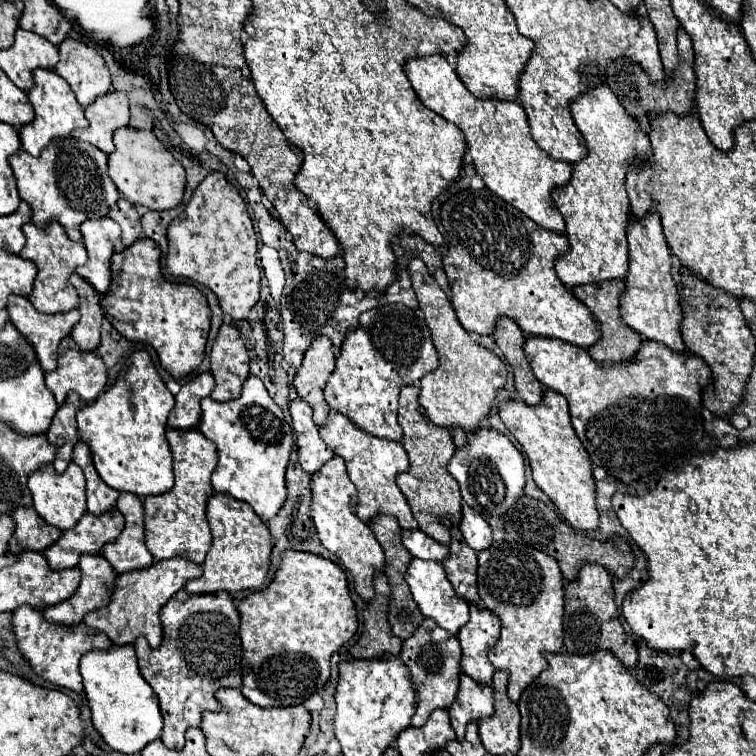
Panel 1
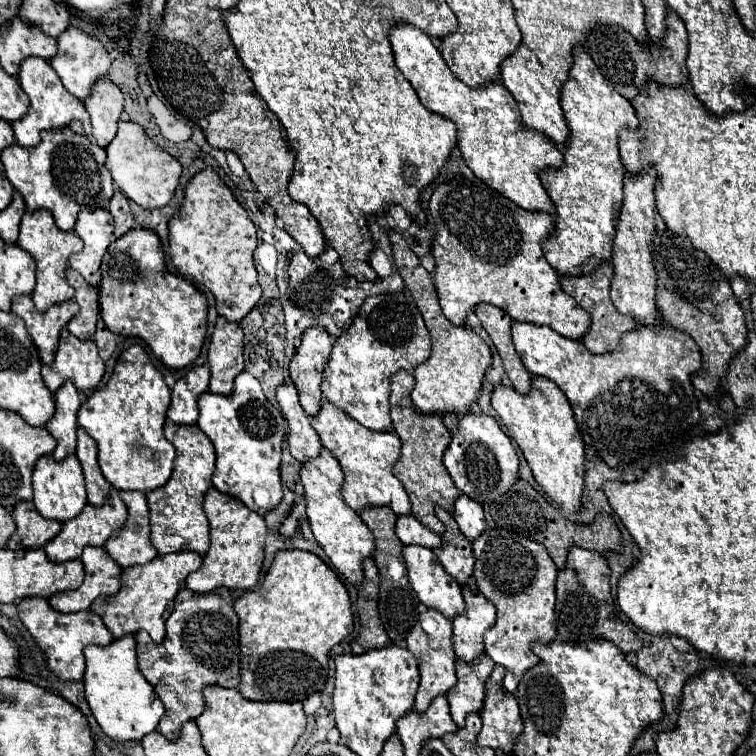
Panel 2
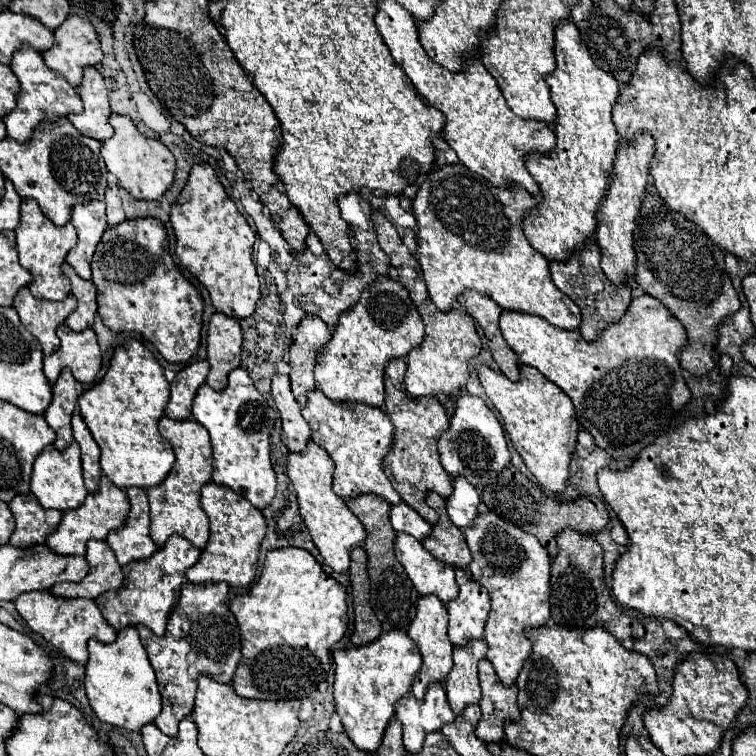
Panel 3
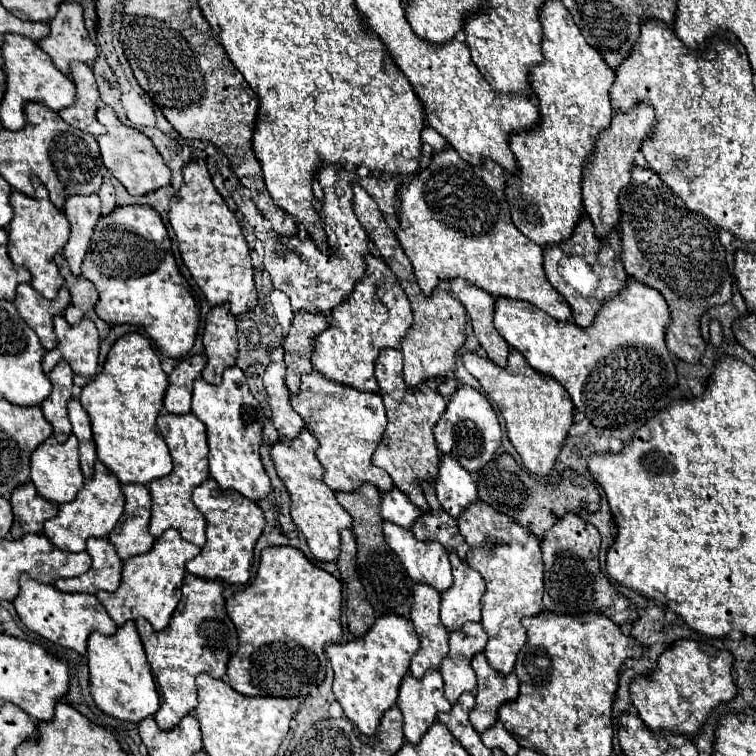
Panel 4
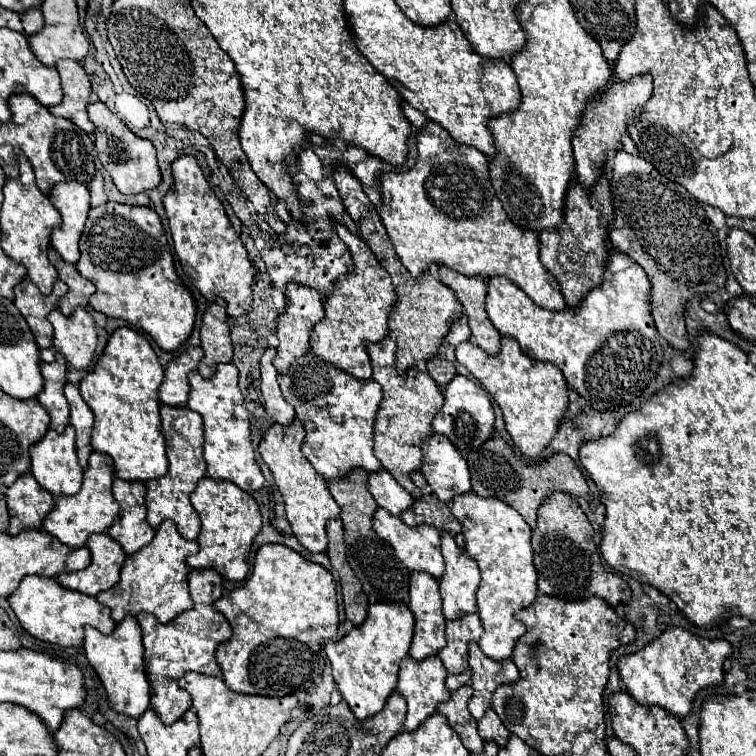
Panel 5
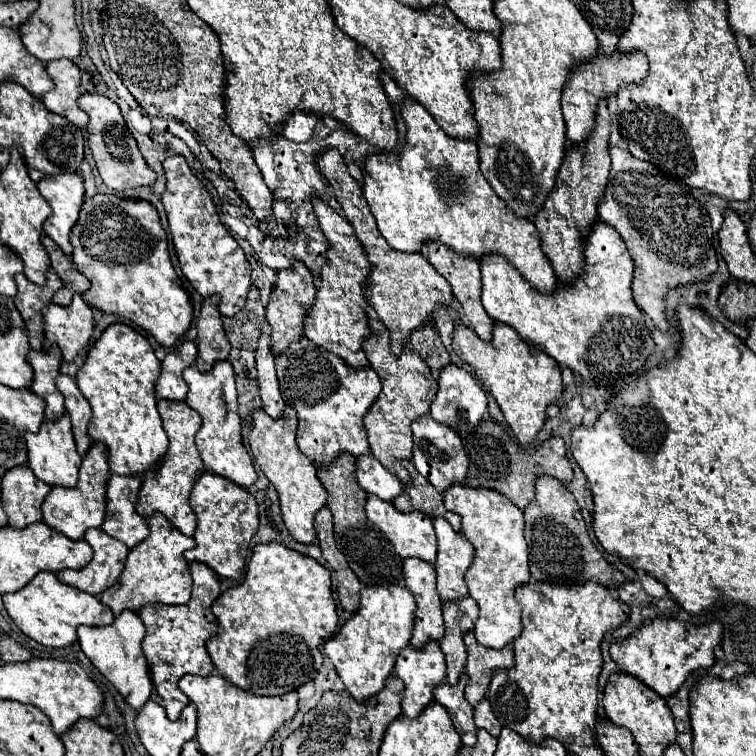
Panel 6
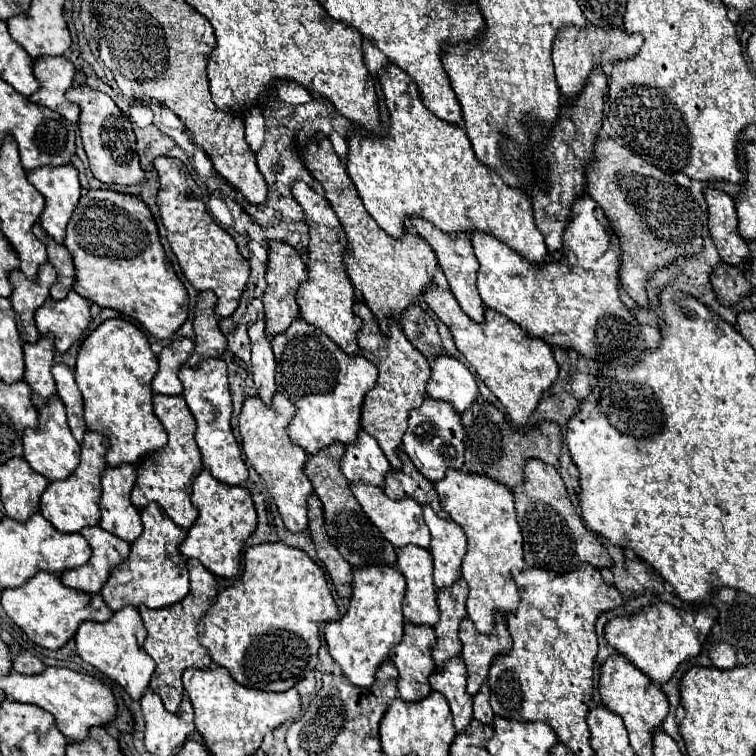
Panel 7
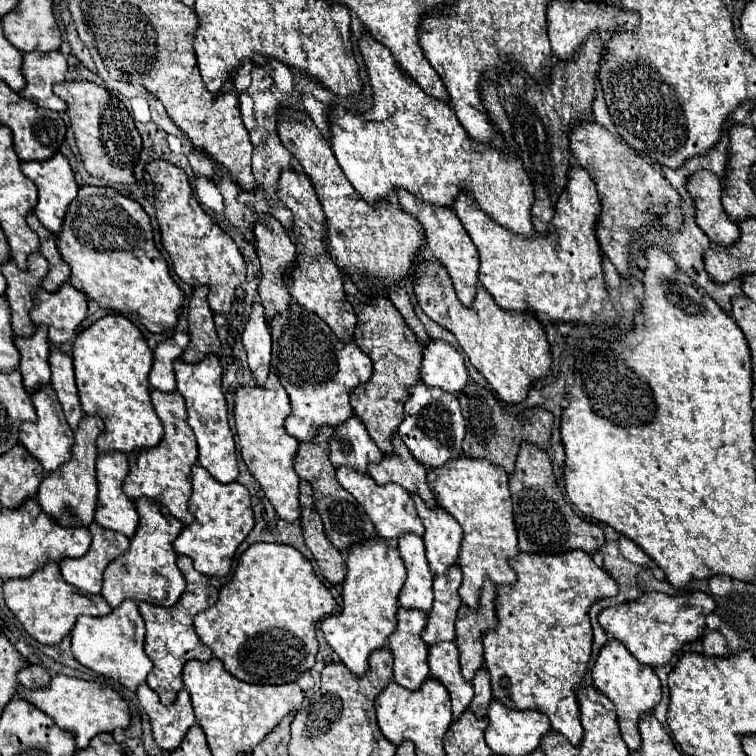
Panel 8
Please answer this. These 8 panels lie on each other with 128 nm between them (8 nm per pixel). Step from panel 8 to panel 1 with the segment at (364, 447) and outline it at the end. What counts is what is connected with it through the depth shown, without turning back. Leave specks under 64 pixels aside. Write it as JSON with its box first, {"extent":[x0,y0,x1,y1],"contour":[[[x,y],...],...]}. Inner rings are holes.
{"extent":[402,530,448,562],"contour":[[[402,530],[402,544],[408,548],[412,556],[418,556],[422,560],[436,560],[442,562],[442,558],[448,556],[448,546],[432,540],[422,530]]]}

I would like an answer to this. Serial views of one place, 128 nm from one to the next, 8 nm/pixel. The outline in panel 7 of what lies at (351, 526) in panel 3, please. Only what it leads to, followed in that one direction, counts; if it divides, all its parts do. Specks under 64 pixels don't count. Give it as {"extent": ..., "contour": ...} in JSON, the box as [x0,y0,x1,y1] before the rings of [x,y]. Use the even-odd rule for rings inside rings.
{"extent":[238,392,314,532],"contour":[[[276,392],[272,404],[266,406],[258,396],[250,396],[244,400],[242,412],[238,416],[238,430],[242,436],[242,452],[248,464],[264,478],[278,512],[290,532],[304,532],[308,528],[308,496],[314,494],[310,480],[304,474],[306,452],[296,446],[286,432],[286,424],[294,418],[294,404],[282,394]]]}

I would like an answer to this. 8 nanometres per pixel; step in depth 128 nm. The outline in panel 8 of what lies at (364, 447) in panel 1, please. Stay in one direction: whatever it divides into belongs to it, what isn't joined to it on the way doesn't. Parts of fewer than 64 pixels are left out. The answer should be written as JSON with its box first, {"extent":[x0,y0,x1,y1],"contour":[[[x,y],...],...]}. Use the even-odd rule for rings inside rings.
{"extent":[270,302,372,442],"contour":[[[292,302],[286,312],[280,312],[278,316],[274,316],[270,320],[270,328],[272,328],[272,362],[270,364],[280,384],[288,392],[288,398],[292,404],[292,412],[284,422],[286,432],[294,436],[298,442],[306,442],[314,438],[314,432],[318,432],[322,424],[336,426],[346,418],[350,418],[354,414],[350,406],[350,392],[358,384],[364,384],[372,374],[372,360],[368,358],[368,354],[364,354],[356,346],[356,342],[340,342],[336,334],[330,330],[330,326],[318,314],[304,310],[296,302]]]}

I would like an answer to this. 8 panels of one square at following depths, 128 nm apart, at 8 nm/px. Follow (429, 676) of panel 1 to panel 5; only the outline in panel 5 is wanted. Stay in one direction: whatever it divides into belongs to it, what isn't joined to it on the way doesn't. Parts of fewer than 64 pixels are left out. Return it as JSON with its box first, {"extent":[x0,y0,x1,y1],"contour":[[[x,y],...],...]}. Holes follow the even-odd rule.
{"extent":[410,572,446,660],"contour":[[[412,572],[410,576],[410,610],[416,616],[410,656],[424,660],[438,654],[446,646],[442,600],[438,596],[438,580],[428,572]]]}

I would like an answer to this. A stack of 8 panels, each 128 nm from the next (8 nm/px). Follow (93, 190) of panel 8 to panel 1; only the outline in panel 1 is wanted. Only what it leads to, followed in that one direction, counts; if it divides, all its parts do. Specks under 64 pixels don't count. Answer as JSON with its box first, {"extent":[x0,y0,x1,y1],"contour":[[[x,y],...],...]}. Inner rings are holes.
{"extent":[100,238,210,380],"contour":[[[142,238],[142,240],[134,242],[134,244],[130,244],[128,248],[124,248],[122,252],[114,252],[112,260],[110,260],[112,282],[110,282],[108,292],[102,294],[100,304],[102,304],[110,324],[126,340],[150,344],[156,350],[160,364],[178,380],[178,378],[188,376],[194,368],[198,368],[198,364],[204,358],[206,340],[208,340],[208,332],[210,332],[210,308],[208,308],[206,296],[196,286],[168,282],[160,274],[158,260],[160,260],[160,246],[150,238]]]}

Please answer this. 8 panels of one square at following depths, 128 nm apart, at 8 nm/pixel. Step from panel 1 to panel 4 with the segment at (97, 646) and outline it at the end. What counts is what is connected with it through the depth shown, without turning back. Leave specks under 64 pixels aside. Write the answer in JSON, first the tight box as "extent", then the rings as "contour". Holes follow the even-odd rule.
{"extent":[12,576,118,654],"contour":[[[22,576],[20,594],[14,598],[12,604],[14,604],[20,620],[30,630],[34,630],[36,634],[40,634],[42,638],[46,638],[54,644],[60,644],[64,648],[72,648],[78,654],[86,652],[86,640],[88,640],[90,632],[98,630],[108,636],[108,634],[114,634],[118,628],[114,624],[114,620],[108,616],[106,608],[98,602],[96,596],[60,592],[58,588],[54,588],[50,584],[40,584],[40,582],[32,580],[30,576]]]}

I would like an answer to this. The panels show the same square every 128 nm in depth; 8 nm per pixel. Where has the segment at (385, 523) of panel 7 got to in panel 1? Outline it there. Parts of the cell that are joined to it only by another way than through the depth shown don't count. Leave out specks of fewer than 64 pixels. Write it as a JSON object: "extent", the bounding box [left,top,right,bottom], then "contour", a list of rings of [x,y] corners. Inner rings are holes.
{"extent":[406,558,468,634],"contour":[[[412,558],[408,564],[408,572],[406,572],[406,582],[412,590],[412,596],[420,608],[420,612],[426,618],[432,618],[440,628],[448,630],[450,634],[456,634],[458,628],[462,628],[462,624],[466,624],[468,616],[468,602],[462,600],[460,596],[456,596],[452,584],[448,582],[444,568],[440,562],[434,560],[420,560],[420,558]]]}

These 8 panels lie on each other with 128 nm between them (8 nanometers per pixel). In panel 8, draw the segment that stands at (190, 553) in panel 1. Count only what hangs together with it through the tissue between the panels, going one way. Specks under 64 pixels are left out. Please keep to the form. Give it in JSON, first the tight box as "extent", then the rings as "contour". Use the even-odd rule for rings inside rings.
{"extent":[122,390,198,524],"contour":[[[152,390],[150,398],[156,414],[164,424],[164,438],[160,440],[158,446],[148,450],[134,450],[128,456],[130,470],[128,476],[124,478],[122,488],[130,500],[136,500],[138,496],[148,496],[164,504],[172,512],[172,516],[176,516],[182,524],[190,524],[194,520],[194,516],[188,512],[188,498],[192,494],[190,468],[198,462],[198,448],[192,428],[186,422],[186,406],[180,392]]]}

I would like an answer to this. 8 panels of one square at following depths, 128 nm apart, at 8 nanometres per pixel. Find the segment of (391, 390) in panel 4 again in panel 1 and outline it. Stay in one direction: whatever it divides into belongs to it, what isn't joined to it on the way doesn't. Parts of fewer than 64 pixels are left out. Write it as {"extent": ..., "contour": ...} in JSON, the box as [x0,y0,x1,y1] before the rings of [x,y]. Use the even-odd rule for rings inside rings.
{"extent":[398,384,462,544],"contour":[[[408,384],[400,390],[400,400],[398,400],[398,424],[404,432],[402,444],[408,452],[410,466],[406,472],[398,476],[398,486],[402,494],[406,496],[412,514],[418,522],[418,528],[426,532],[430,538],[448,544],[450,542],[450,530],[442,524],[442,518],[448,518],[450,522],[458,524],[462,518],[462,498],[460,498],[460,488],[458,482],[450,476],[446,470],[448,460],[452,458],[456,446],[452,442],[452,436],[448,428],[432,424],[426,414],[422,412],[422,406],[418,404],[418,394],[420,388],[416,384]]]}

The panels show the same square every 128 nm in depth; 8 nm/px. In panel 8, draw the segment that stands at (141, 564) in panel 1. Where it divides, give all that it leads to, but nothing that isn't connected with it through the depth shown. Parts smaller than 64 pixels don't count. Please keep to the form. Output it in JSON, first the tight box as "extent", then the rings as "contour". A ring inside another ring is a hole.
{"extent":[94,452,138,536],"contour":[[[100,452],[96,460],[98,508],[94,522],[124,536],[132,536],[138,526],[134,502],[122,492],[122,480],[128,472],[128,460],[122,452]]]}

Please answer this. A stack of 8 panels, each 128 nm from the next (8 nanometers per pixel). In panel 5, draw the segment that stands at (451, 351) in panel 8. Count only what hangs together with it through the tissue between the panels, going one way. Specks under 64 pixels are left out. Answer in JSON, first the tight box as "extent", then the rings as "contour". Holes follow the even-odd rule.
{"extent":[432,374,494,456],"contour":[[[456,374],[444,388],[444,404],[432,420],[432,428],[438,434],[444,434],[452,444],[466,456],[470,450],[480,448],[494,434],[494,410],[488,394],[470,378]]]}

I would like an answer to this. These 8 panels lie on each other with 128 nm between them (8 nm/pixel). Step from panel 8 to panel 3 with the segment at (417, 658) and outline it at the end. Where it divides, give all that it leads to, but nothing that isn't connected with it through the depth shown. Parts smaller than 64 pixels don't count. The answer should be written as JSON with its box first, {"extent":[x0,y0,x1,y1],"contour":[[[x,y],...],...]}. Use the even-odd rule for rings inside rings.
{"extent":[394,682,456,754],"contour":[[[440,682],[430,684],[422,700],[414,700],[412,692],[402,696],[396,704],[394,716],[404,726],[404,746],[412,754],[420,752],[426,734],[440,730],[442,724],[456,718]]]}

